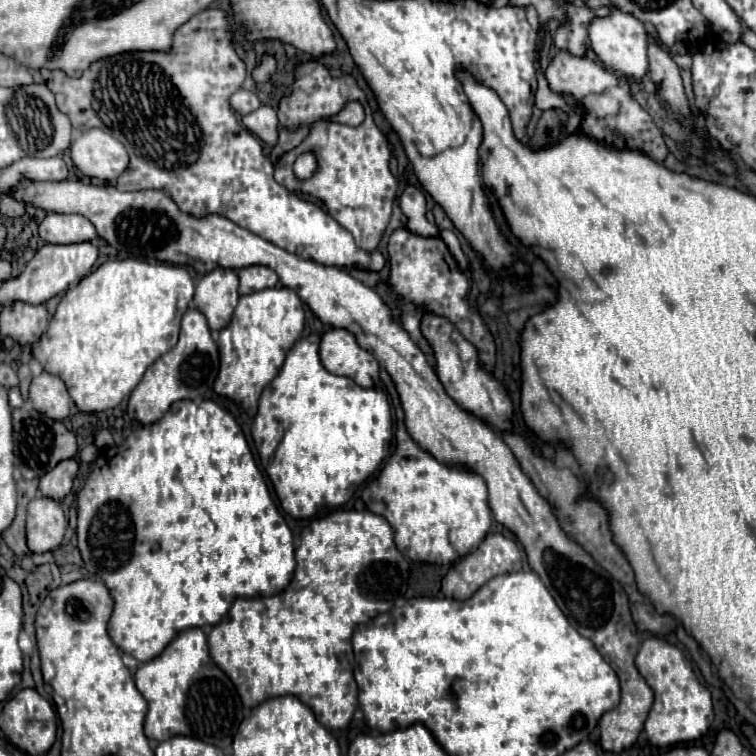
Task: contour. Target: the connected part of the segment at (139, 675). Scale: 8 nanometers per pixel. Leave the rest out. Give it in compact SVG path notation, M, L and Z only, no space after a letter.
M199 627L183 631L159 657L143 663L135 673L135 685L149 703L145 717L145 735L149 739L165 741L173 735L189 735L213 743L227 755L231 753L233 735L243 721L241 699L231 679L209 657L207 637Z

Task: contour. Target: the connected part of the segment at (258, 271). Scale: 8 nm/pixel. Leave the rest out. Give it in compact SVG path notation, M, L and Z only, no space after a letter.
M251 265L239 271L239 295L277 285L277 273L265 265Z

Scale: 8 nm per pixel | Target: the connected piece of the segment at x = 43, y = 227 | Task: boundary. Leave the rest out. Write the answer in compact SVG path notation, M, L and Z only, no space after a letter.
M49 213L39 223L41 239L49 243L69 245L69 243L83 243L97 239L95 225L83 215L63 215L63 213Z

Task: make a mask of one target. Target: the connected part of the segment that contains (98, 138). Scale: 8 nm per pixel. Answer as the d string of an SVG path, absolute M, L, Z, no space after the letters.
M89 129L71 143L69 157L73 165L87 177L115 183L129 165L129 155L117 139L105 131Z

